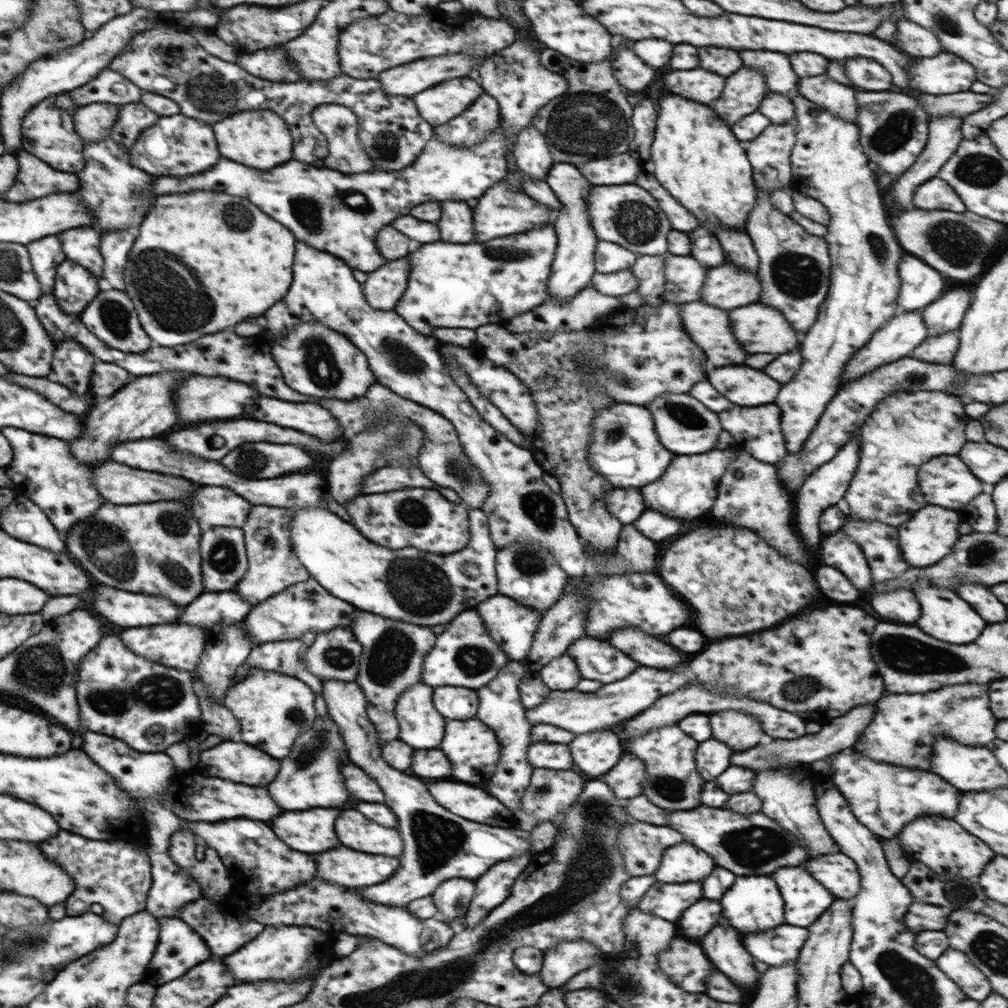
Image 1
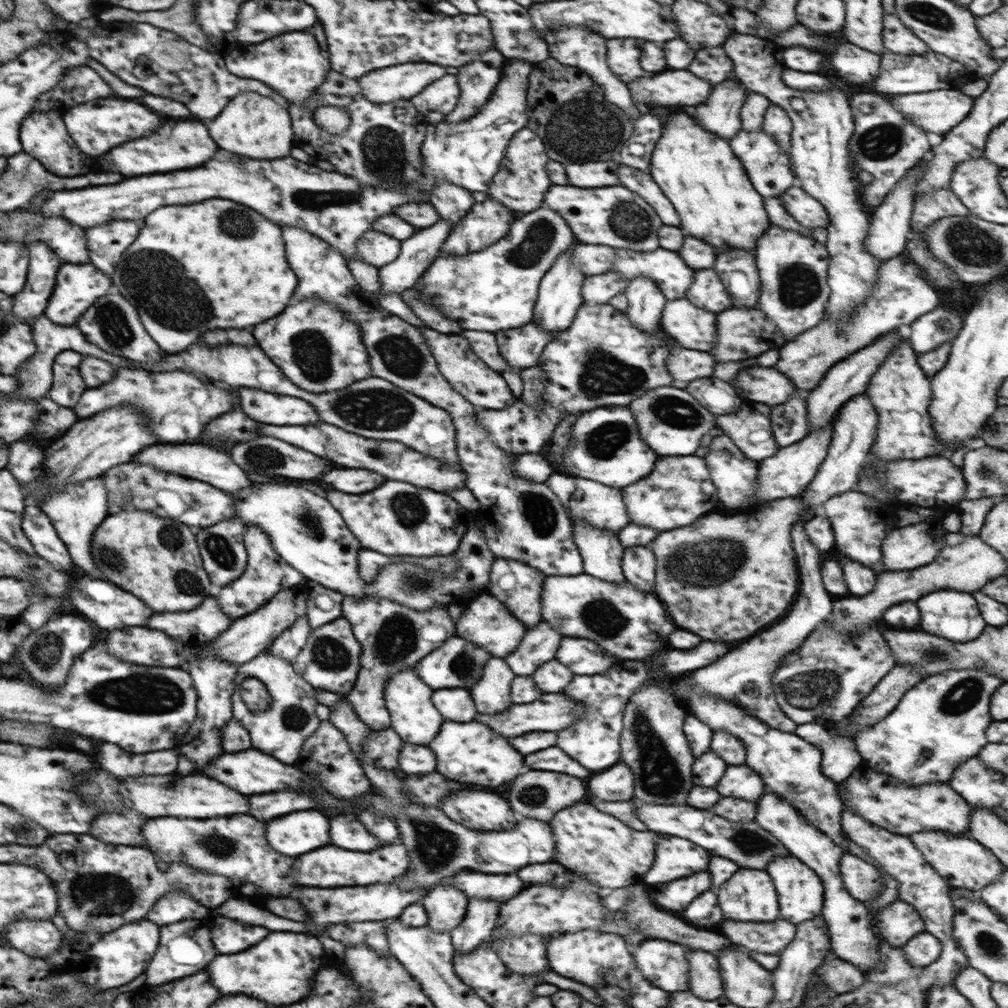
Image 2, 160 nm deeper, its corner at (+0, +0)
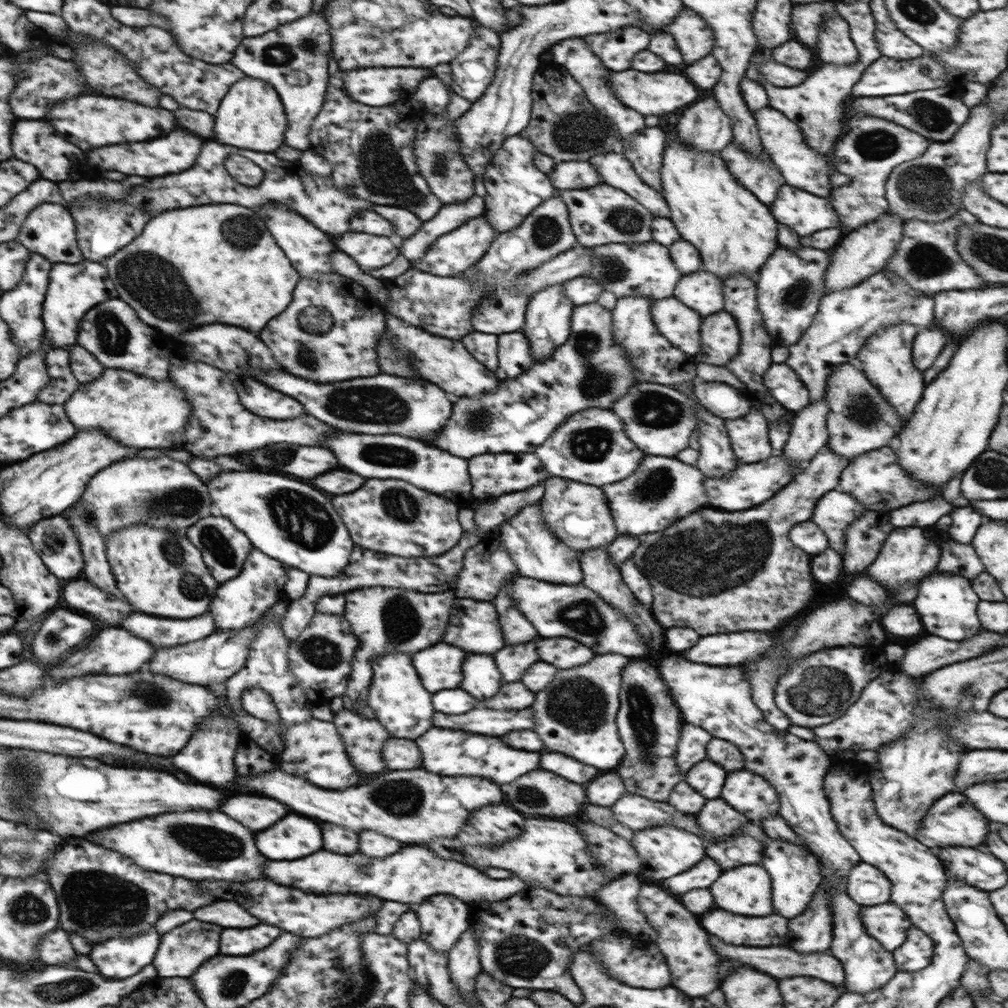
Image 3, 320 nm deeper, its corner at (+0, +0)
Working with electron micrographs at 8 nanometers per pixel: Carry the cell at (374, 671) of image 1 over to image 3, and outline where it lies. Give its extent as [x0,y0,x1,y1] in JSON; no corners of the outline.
[341,586,455,719]

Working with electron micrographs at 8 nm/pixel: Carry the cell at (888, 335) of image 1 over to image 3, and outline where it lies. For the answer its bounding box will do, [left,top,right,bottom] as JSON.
[780,394,830,463]

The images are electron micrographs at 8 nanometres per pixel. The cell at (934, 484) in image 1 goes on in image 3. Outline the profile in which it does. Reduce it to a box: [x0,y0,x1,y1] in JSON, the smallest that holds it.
[835,445,940,512]

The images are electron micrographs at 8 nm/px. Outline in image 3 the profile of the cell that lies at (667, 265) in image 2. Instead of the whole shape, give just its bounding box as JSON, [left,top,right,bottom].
[586,240,682,299]

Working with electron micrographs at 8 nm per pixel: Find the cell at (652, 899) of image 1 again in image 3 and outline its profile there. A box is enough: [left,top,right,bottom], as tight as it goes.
[660,858,722,896]

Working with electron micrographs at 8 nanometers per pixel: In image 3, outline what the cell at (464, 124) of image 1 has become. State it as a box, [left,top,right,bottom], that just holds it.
[449,23,500,102]

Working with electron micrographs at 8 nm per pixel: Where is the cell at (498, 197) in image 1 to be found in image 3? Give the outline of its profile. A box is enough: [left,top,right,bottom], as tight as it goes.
[413,213,498,277]

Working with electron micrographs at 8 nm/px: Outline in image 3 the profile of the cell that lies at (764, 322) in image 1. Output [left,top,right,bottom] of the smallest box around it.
[698,310,740,366]

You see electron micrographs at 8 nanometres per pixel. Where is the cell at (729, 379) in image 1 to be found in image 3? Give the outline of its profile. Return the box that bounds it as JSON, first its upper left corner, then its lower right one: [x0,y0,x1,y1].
[764,363,809,413]

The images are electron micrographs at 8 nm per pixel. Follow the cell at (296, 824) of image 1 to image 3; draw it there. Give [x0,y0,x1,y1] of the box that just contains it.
[256,814,322,860]

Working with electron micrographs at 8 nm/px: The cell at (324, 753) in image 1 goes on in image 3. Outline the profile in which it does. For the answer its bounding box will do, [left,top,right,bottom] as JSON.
[220,796,288,830]

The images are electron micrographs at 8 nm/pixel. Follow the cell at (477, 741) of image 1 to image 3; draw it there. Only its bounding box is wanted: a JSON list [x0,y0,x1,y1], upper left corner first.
[420,728,541,786]

